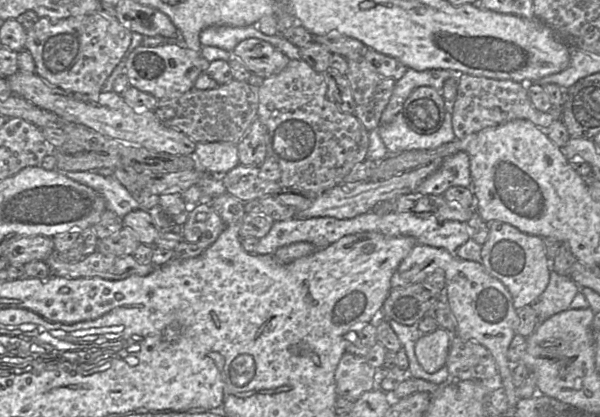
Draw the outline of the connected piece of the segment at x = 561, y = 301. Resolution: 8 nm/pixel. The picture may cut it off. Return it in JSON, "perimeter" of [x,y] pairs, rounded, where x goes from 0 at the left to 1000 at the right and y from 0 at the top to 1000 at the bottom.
{"perimeter":[[[917,650],[915,676],[900,715],[895,779],[917,758],[948,741],[958,707],[967,698],[963,686],[948,662],[940,662]]]}

